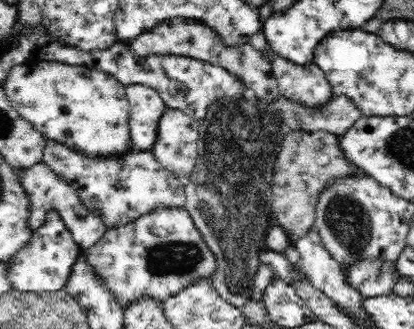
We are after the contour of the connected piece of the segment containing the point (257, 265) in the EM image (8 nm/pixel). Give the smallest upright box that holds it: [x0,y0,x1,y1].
[188,90,362,309]

